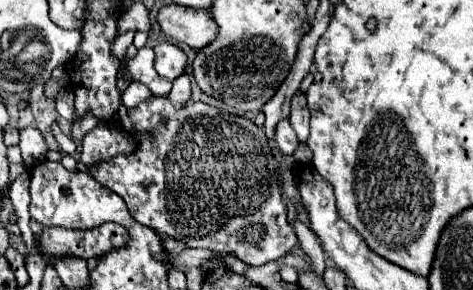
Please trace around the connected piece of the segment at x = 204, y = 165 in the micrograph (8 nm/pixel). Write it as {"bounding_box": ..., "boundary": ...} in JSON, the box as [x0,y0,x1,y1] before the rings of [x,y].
{"bounding_box":[90,96,298,266],"boundary":[[[152,96],[138,108],[128,110],[128,114],[136,126],[136,136],[140,140],[138,148],[128,156],[116,156],[108,162],[90,166],[90,174],[98,178],[102,186],[124,198],[134,220],[180,240],[186,248],[232,254],[248,266],[262,266],[294,250],[298,238],[286,218],[274,156],[262,128],[248,118],[220,112],[204,102],[188,102],[188,106],[178,108],[168,96]]]}

